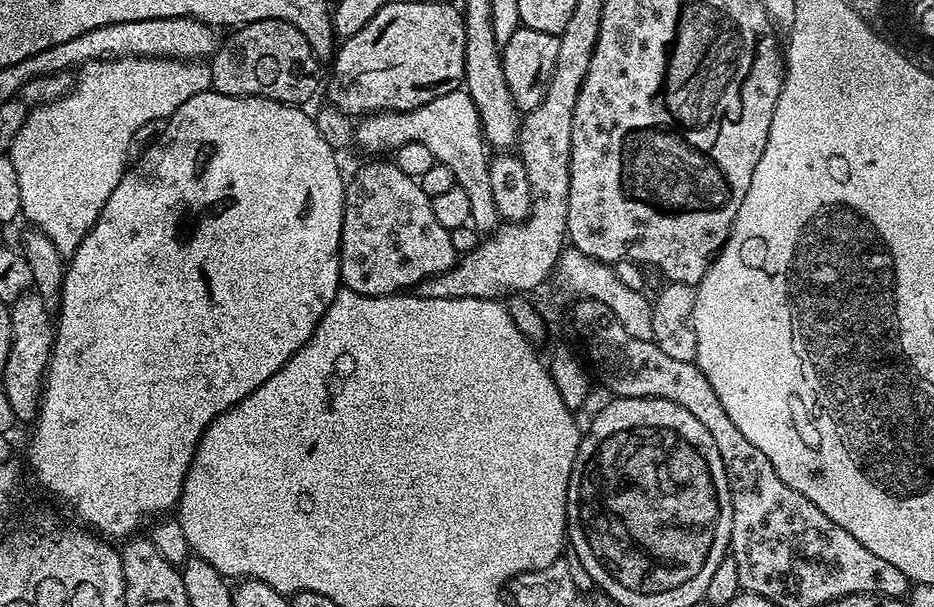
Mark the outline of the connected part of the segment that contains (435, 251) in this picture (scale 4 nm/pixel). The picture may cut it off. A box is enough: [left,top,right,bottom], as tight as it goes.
[340,158,458,296]

